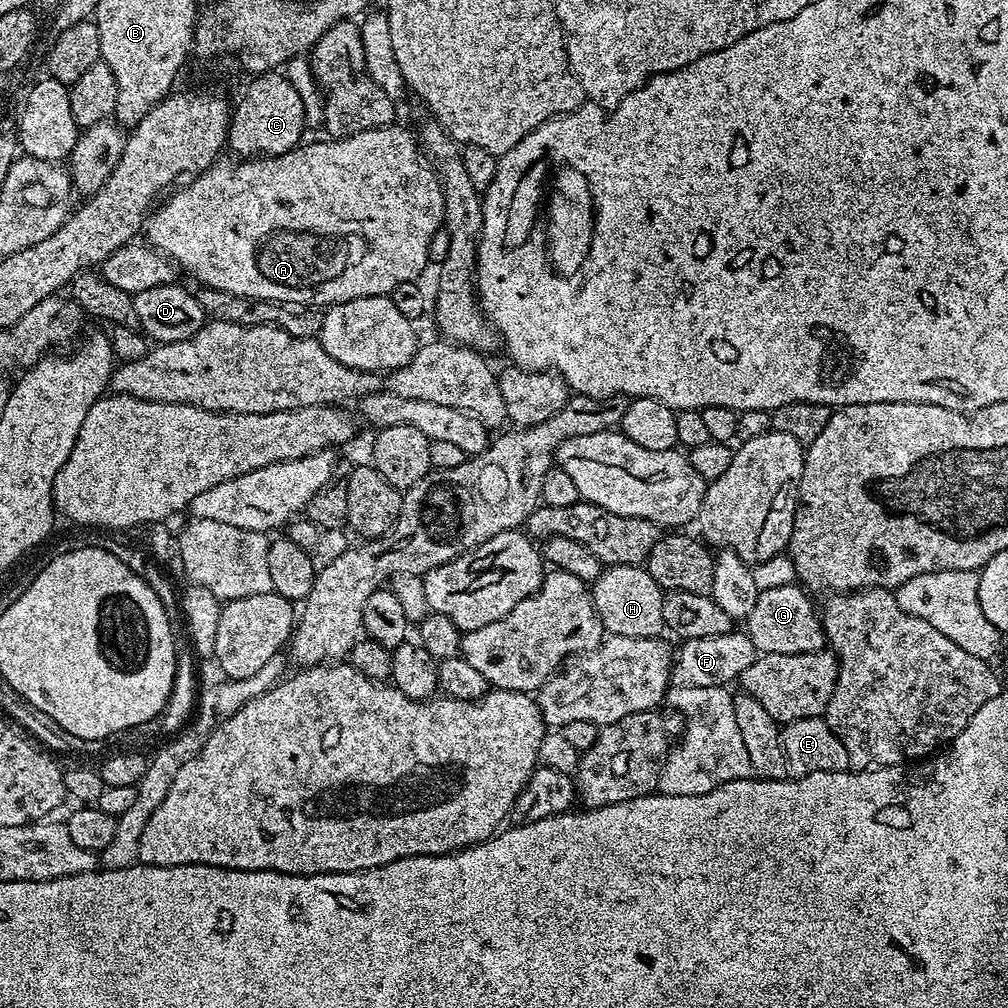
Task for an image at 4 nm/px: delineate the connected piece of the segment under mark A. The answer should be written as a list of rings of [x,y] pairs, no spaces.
[[[393,122],[385,128],[371,128],[353,136],[323,139],[316,140],[313,144],[301,143],[286,154],[244,158],[236,162],[240,164],[231,164],[225,158],[216,160],[212,167],[200,175],[192,176],[185,188],[177,187],[171,193],[173,196],[149,215],[146,221],[147,243],[163,252],[183,271],[185,268],[194,279],[201,280],[199,283],[203,287],[226,290],[230,294],[238,294],[251,300],[271,300],[285,306],[331,306],[350,302],[354,298],[388,296],[394,286],[402,286],[402,282],[419,281],[424,268],[429,267],[430,238],[434,238],[444,222],[444,195],[440,179],[424,159],[413,129],[411,132],[410,129],[403,128],[400,122]]]

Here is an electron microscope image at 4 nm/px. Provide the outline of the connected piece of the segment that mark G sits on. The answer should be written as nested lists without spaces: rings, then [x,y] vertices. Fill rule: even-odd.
[[[796,582],[786,586],[774,586],[760,593],[758,602],[754,602],[754,608],[750,610],[746,621],[747,634],[754,642],[757,653],[806,654],[821,651],[825,647],[824,630],[817,605],[816,608],[812,605],[807,594],[809,595]]]

